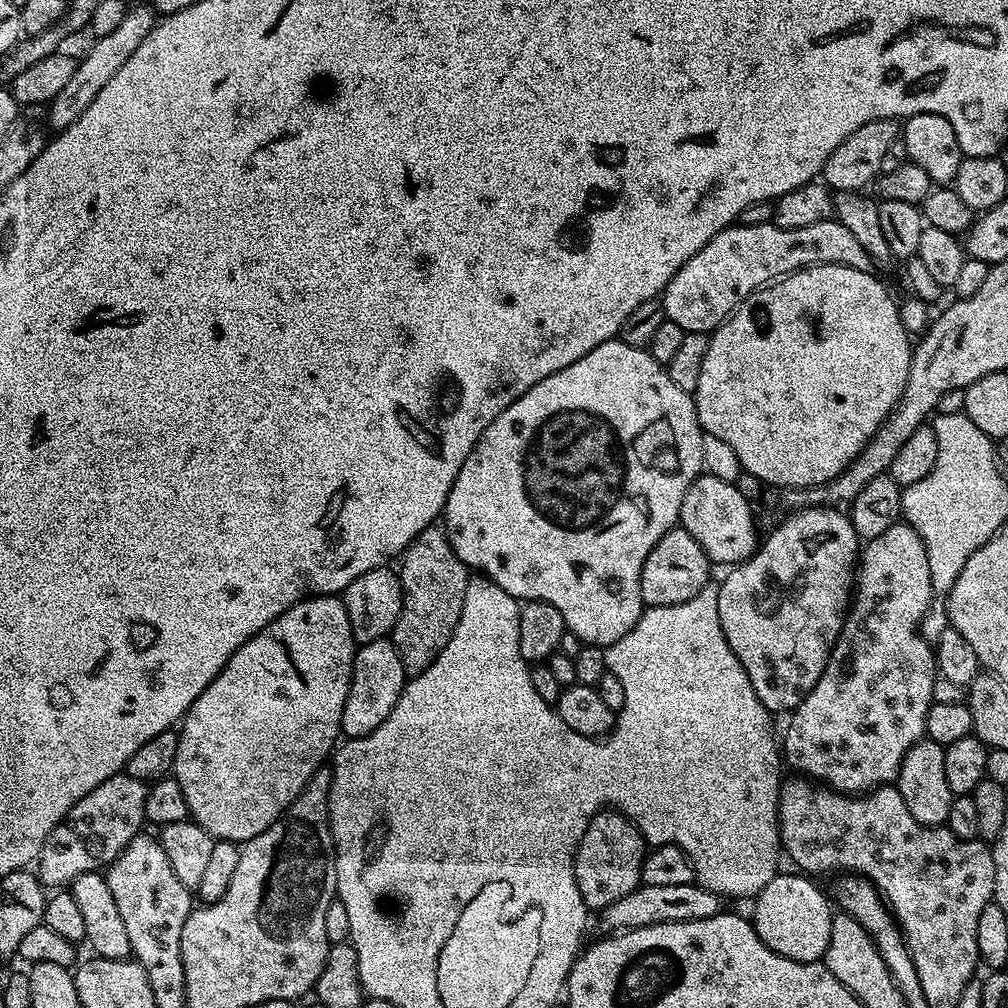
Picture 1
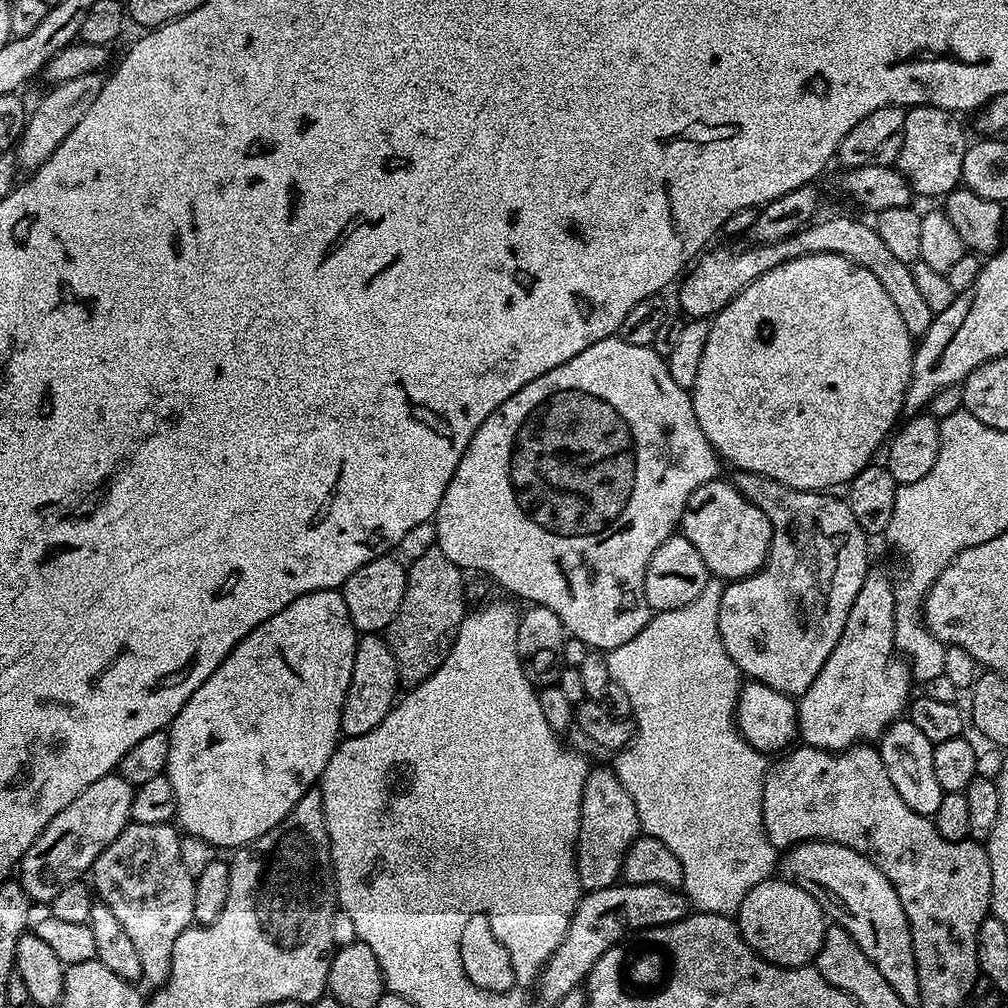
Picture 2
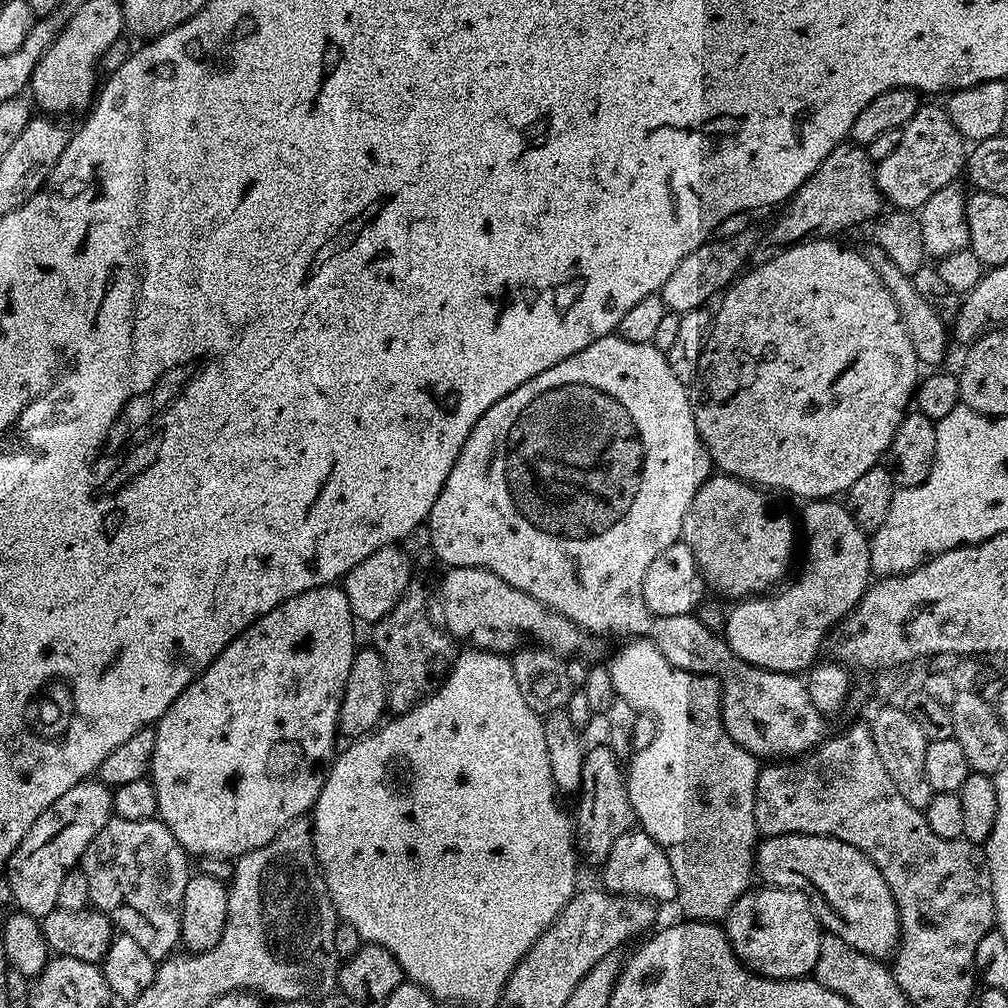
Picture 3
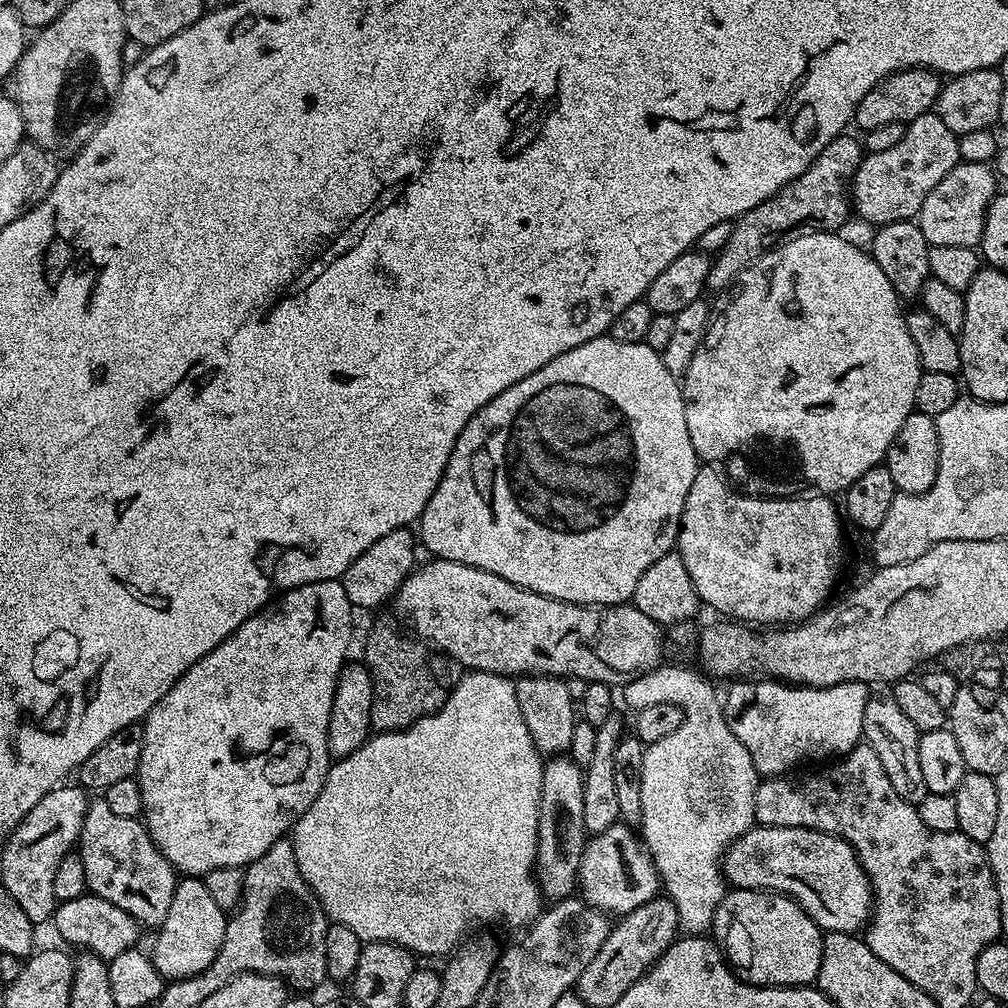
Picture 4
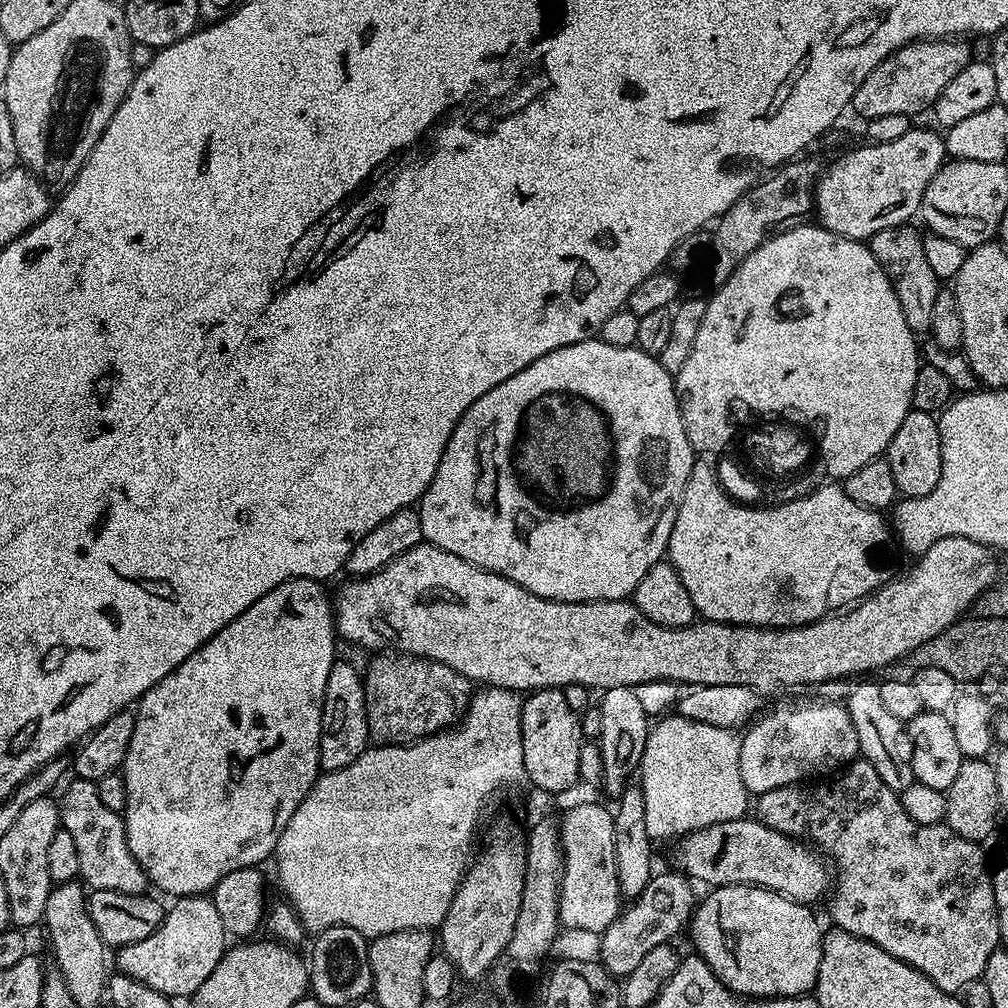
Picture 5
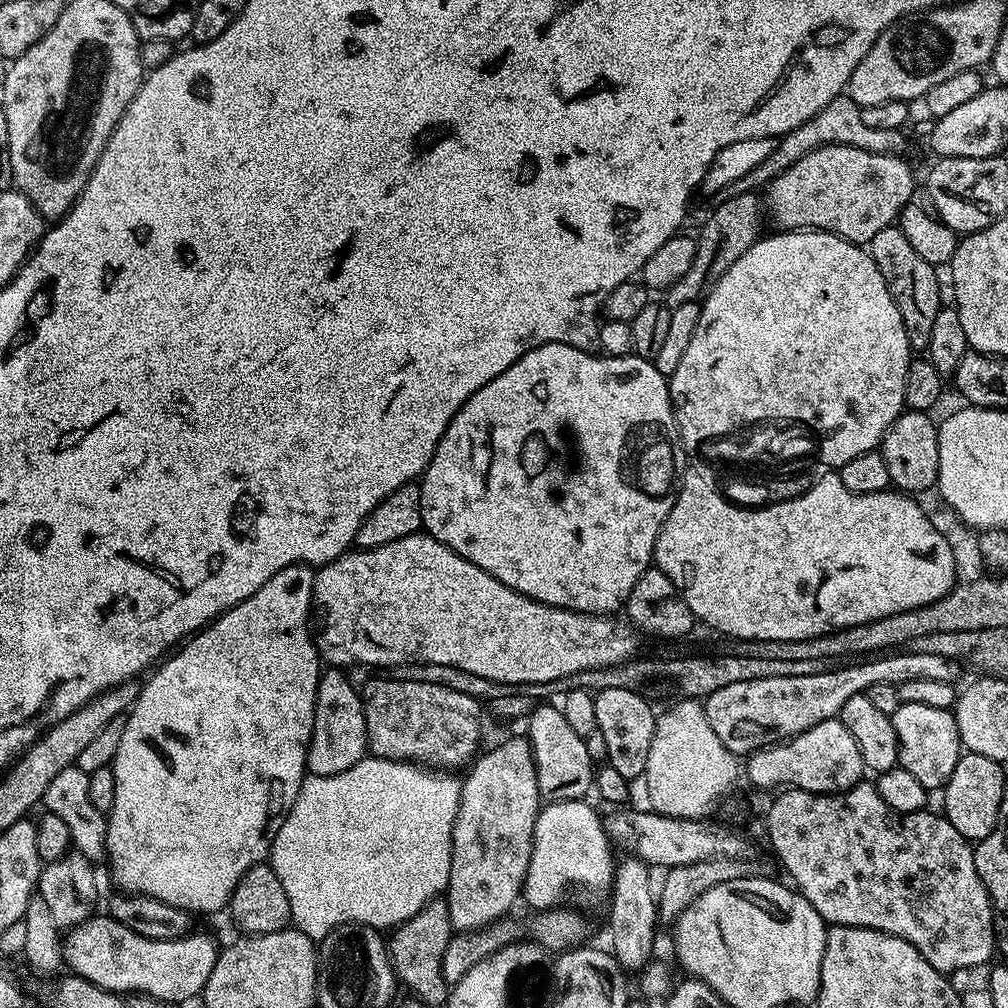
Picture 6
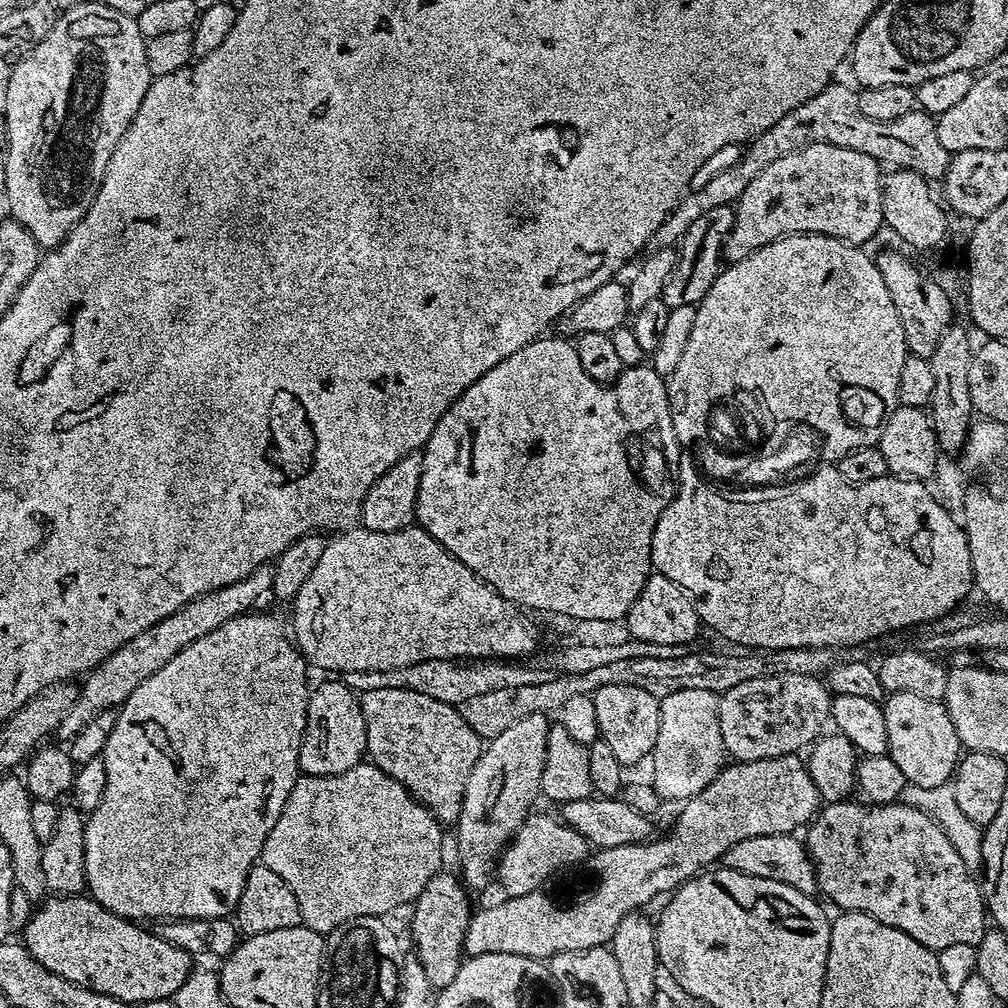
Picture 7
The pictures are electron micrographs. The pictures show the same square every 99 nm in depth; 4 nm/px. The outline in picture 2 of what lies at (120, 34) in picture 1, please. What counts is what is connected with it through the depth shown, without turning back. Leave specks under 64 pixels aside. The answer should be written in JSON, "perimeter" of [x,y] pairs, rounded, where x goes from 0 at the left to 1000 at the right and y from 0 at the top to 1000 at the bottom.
{"perimeter":[[[90,71],[77,77],[69,77],[69,81],[49,86],[48,92],[37,101],[36,108],[31,108],[28,119],[24,122],[24,131],[14,144],[15,162],[21,168],[41,167],[46,157],[50,157],[50,153],[54,153],[54,149],[62,145],[65,133],[69,133],[69,129],[73,129],[73,125],[77,125],[77,121],[85,117],[85,109],[89,109],[89,105],[93,105],[93,97],[101,93],[103,81],[104,76],[100,72]]]}

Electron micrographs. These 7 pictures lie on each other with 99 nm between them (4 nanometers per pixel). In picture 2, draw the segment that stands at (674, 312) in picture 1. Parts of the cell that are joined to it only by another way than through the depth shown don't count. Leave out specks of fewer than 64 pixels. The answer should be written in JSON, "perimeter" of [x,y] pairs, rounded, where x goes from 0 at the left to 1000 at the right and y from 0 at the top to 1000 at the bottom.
{"perimeter":[[[825,214],[822,218],[813,216],[779,238],[763,242],[746,242],[741,245],[735,250],[707,245],[689,259],[688,265],[678,275],[679,283],[675,286],[676,308],[674,309],[680,314],[705,315],[709,313],[735,288],[744,284],[748,276],[760,272],[760,268],[768,268],[768,264],[776,264],[776,260],[804,252],[831,252],[838,254],[846,262],[853,262],[859,268],[863,268],[863,272],[867,272],[867,276],[875,280],[879,292],[883,292],[883,300],[891,304],[891,312],[895,312],[895,320],[906,335],[915,334],[923,327],[927,311],[915,297],[915,292],[907,280],[904,265],[879,245],[879,240],[871,236],[869,227],[864,221],[856,222],[845,214]]]}

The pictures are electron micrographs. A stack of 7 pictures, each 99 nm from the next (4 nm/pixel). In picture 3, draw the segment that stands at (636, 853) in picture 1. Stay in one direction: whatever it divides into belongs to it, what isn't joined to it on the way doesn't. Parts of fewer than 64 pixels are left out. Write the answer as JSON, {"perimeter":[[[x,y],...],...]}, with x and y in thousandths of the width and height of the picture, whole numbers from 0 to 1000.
{"perimeter":[[[595,736],[582,743],[577,756],[577,776],[569,805],[569,837],[576,854],[598,859],[609,835],[628,820],[629,807],[623,791],[623,776],[616,755]]]}

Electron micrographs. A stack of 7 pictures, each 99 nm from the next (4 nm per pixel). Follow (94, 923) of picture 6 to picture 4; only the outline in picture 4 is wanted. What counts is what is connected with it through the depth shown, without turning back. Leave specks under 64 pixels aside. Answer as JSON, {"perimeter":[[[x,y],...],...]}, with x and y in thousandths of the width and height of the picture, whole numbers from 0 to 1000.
{"perimeter":[[[180,872],[173,883],[173,895],[169,895],[169,903],[157,919],[159,930],[155,938],[149,940],[157,966],[161,966],[167,974],[198,968],[206,961],[208,954],[216,950],[220,931],[224,931],[225,918],[226,909],[220,899],[212,896],[212,890],[208,888],[208,883],[204,883],[201,872]]]}

